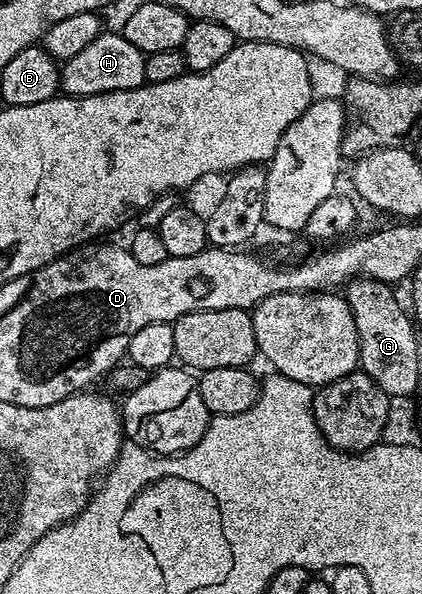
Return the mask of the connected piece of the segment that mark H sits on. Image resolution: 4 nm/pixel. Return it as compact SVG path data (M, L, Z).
M105 31L83 48L73 59L62 62L59 71L59 83L62 92L69 97L88 97L101 95L113 91L137 89L145 82L145 63L147 54L142 53L129 39L125 39L122 32Z

